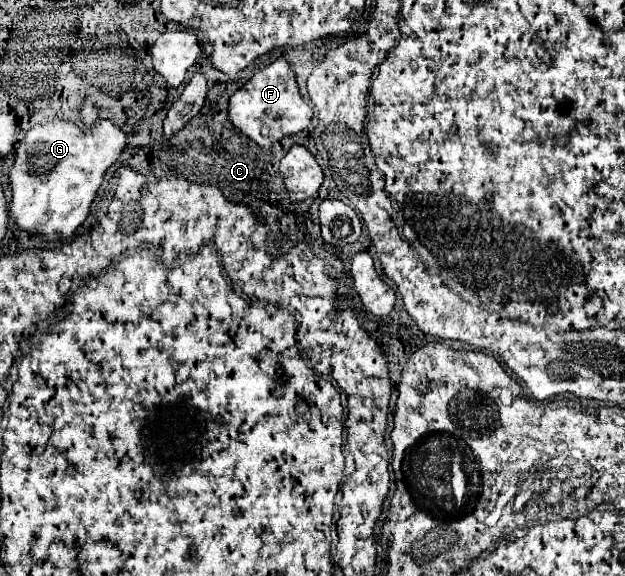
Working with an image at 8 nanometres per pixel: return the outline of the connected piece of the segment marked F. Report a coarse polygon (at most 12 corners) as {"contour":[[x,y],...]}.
{"contour":[[280,57],[230,97],[228,117],[260,147],[304,131],[304,103]]}

